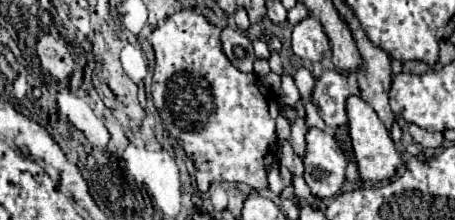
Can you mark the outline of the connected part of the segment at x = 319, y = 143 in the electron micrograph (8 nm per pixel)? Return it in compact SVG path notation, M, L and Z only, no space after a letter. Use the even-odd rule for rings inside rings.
M310 128L306 134L304 180L318 198L334 196L346 182L346 156L332 134Z

